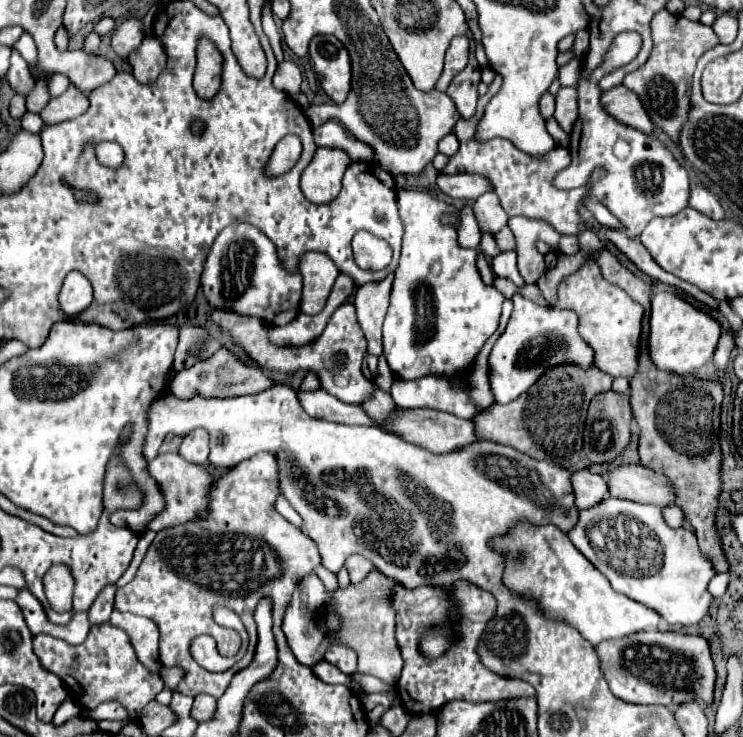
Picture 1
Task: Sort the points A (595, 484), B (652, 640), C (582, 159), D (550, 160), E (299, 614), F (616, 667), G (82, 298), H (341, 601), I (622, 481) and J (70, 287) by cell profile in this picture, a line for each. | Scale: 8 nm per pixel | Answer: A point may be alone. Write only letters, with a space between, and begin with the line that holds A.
A
B F
C
D
E H
G J
I

